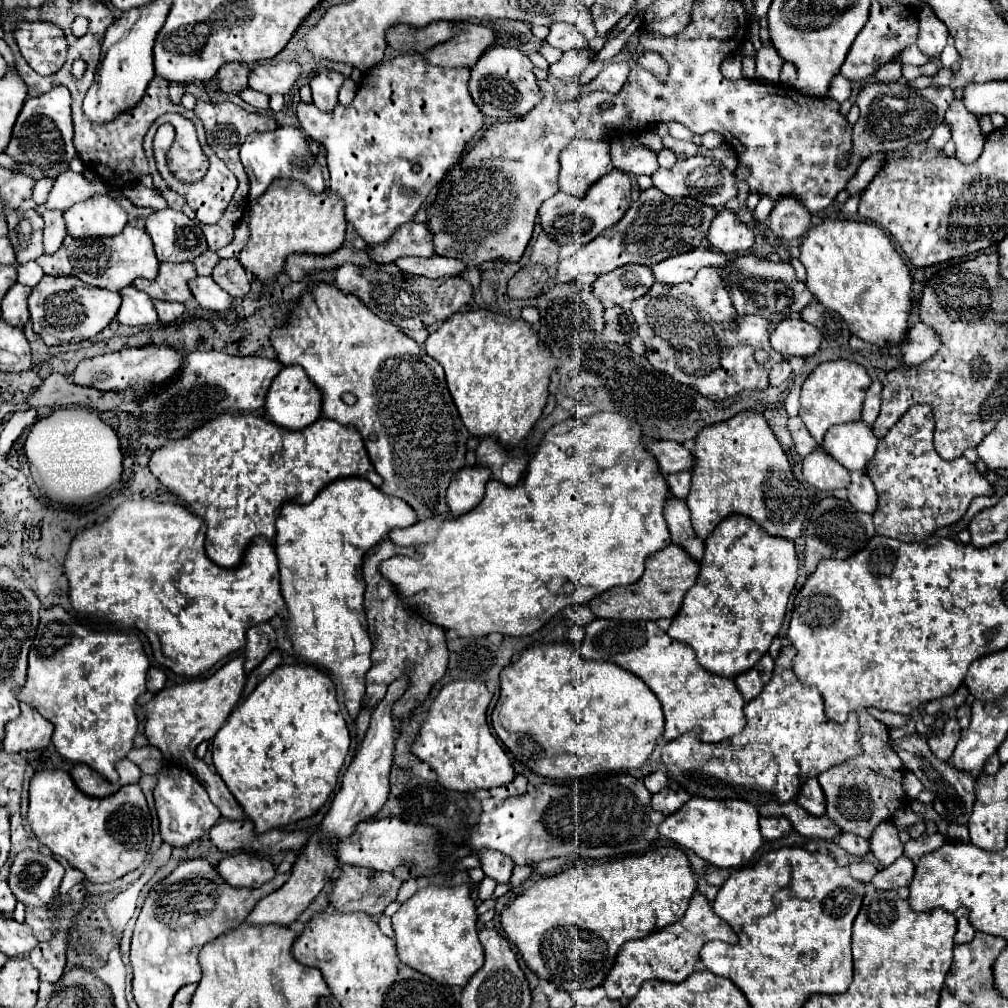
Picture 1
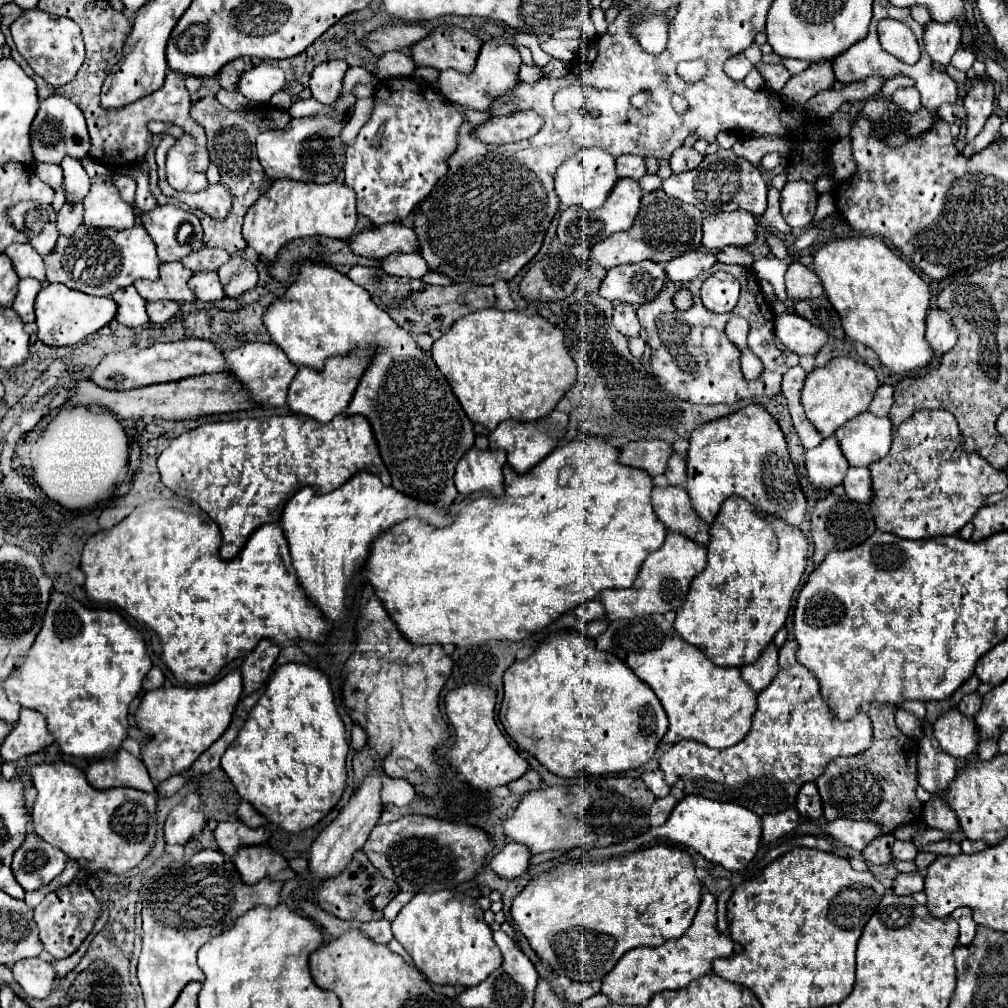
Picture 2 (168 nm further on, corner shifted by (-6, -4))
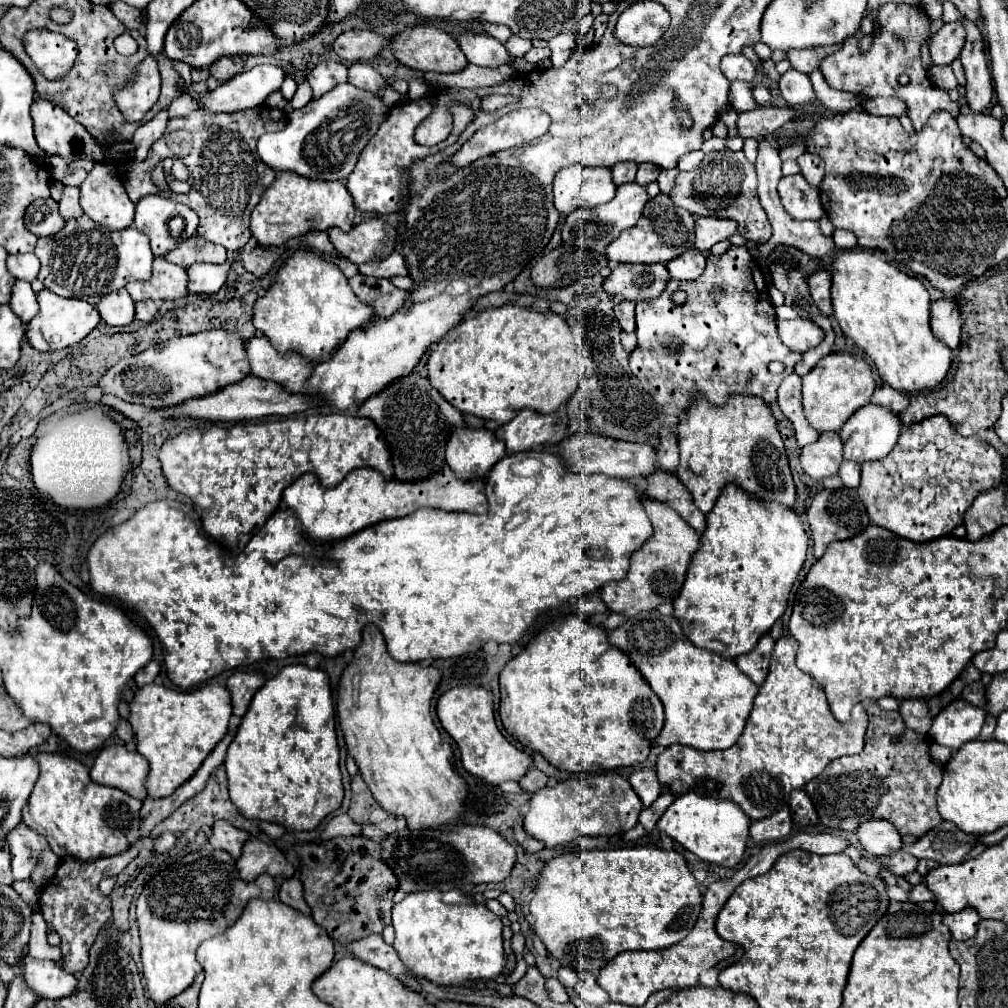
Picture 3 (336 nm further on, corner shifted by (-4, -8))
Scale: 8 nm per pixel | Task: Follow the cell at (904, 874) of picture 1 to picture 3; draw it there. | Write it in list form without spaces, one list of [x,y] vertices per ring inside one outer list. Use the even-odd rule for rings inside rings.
[[[918,883],[910,889],[908,899],[914,901],[914,903],[922,903],[922,901],[934,901],[934,895],[928,891],[928,887],[924,883]]]

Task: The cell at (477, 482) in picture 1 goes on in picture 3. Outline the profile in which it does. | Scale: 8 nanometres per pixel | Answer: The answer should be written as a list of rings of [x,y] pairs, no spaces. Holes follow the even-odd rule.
[[[460,427],[450,435],[446,463],[458,479],[476,481],[484,479],[492,465],[504,457],[504,453],[504,443],[498,441],[492,431]]]

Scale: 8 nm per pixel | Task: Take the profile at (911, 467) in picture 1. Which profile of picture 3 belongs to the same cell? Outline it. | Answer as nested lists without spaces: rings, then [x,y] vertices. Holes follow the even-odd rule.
[[[934,415],[914,423],[912,427],[906,427],[904,433],[900,433],[898,443],[890,451],[890,455],[862,465],[862,481],[856,491],[874,525],[884,527],[904,539],[924,543],[946,537],[958,525],[962,525],[964,513],[974,497],[1002,483],[1002,471],[1004,459],[992,445],[984,443],[978,437],[962,437],[944,415]]]

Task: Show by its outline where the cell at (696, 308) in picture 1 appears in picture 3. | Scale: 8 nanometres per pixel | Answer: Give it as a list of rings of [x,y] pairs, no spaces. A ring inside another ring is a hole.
[[[730,247],[722,257],[708,257],[706,273],[694,281],[674,281],[670,279],[664,293],[654,301],[636,303],[636,337],[638,347],[630,353],[630,369],[640,379],[644,391],[660,405],[676,405],[678,409],[690,407],[698,399],[706,399],[714,407],[726,405],[732,395],[750,395],[760,397],[764,403],[776,403],[776,389],[786,375],[794,371],[800,353],[790,351],[776,333],[776,313],[768,297],[768,283],[764,271],[748,253],[746,247]],[[682,289],[688,299],[684,307],[676,307],[670,301],[670,295]],[[710,289],[722,289],[722,295],[716,299],[710,295]],[[770,361],[782,361],[786,365],[782,375],[772,375],[768,371]]]

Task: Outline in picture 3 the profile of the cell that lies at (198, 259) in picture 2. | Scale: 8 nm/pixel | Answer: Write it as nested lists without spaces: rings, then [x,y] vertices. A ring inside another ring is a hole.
[[[196,235],[190,241],[182,241],[182,245],[178,245],[178,249],[170,251],[164,259],[188,269],[194,263],[224,263],[226,249],[222,249],[220,245],[214,245],[210,241],[204,241],[202,237]]]

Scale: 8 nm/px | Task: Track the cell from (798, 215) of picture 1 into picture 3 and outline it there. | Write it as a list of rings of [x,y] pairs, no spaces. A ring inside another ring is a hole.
[[[800,173],[792,177],[782,177],[778,183],[778,193],[780,193],[786,213],[792,219],[818,221],[820,217],[824,217],[824,209],[820,205],[818,191],[814,187],[810,189],[810,185],[806,183],[806,179]]]

